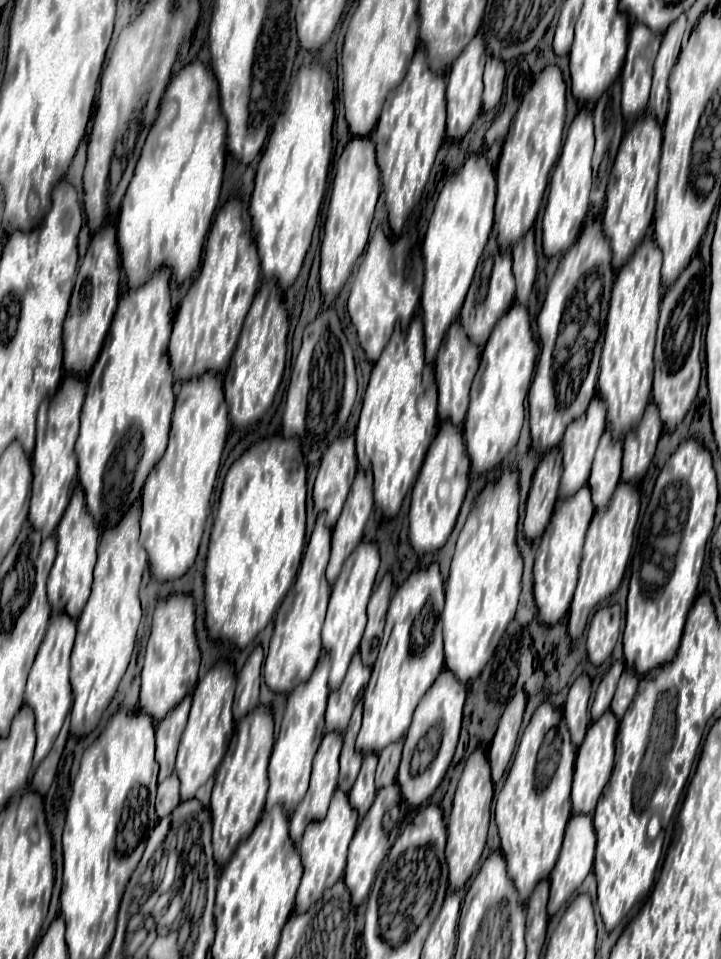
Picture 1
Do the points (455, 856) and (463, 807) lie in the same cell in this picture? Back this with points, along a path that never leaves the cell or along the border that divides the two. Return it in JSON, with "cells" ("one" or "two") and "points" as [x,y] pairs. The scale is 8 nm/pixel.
{"cells":"one","points":[[466,818]]}

